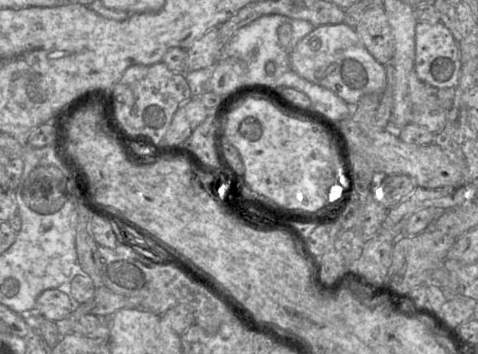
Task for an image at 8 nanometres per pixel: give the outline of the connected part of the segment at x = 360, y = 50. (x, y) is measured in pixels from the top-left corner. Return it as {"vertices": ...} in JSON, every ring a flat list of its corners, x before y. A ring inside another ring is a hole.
{"vertices":[[345,23,315,27,297,43,290,63,299,76,331,90,348,105,356,105,365,95,381,92,387,84,384,65,374,59,354,28]]}

